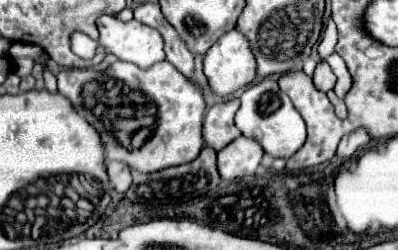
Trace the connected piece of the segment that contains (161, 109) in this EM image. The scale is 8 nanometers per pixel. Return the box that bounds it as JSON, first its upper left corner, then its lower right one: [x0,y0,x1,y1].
[57,60,205,174]

